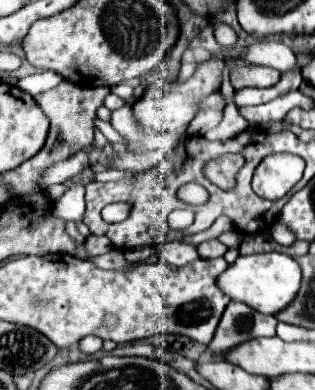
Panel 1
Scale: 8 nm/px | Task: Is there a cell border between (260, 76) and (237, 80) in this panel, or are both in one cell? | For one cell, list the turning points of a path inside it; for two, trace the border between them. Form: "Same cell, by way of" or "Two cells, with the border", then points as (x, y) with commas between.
Same cell, by way of (248, 79)

